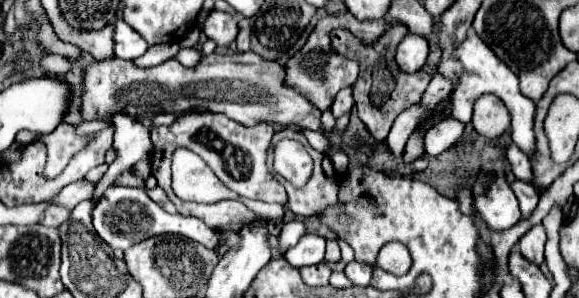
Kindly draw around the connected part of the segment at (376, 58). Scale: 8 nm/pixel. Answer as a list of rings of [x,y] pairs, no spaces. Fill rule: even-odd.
[[[395,23],[393,27],[389,27],[373,45],[363,45],[359,39],[355,39],[353,33],[345,31],[345,29],[335,29],[331,31],[331,49],[349,49],[345,51],[351,59],[355,59],[361,65],[361,73],[357,83],[353,85],[353,97],[355,97],[355,107],[359,111],[359,119],[367,125],[369,133],[375,139],[385,139],[387,137],[387,129],[391,129],[393,119],[405,111],[407,107],[415,105],[421,101],[421,95],[425,93],[431,75],[429,73],[405,73],[397,67],[395,57],[393,57],[393,43],[399,43],[405,35],[409,33],[407,25],[403,23]],[[389,73],[393,77],[393,87],[389,89]]]

